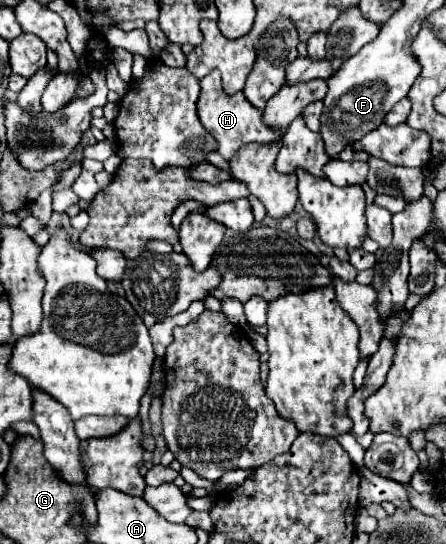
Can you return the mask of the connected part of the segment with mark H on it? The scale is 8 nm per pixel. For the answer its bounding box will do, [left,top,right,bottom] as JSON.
[197,71,281,161]

